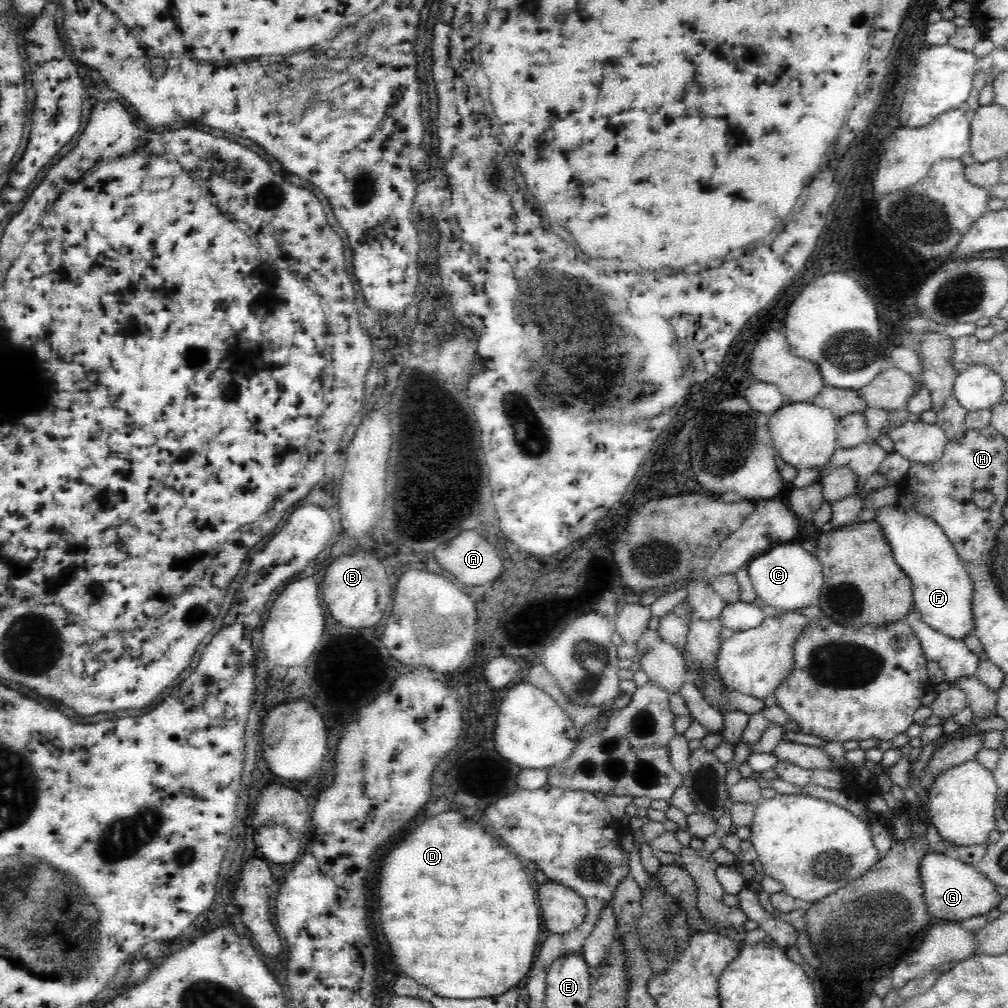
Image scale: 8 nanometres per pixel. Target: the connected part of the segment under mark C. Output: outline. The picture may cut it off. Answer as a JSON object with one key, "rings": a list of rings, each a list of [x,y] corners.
{"rings":[[[778,542],[768,550],[754,555],[745,566],[748,569],[748,575],[758,600],[762,600],[778,610],[796,610],[796,608],[810,606],[821,595],[821,588],[824,583],[823,567],[818,557],[808,552],[801,543]]]}

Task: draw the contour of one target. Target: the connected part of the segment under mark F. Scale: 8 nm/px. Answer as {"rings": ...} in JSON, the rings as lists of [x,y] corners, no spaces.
{"rings":[[[898,502],[894,504],[890,511],[886,511],[886,508],[879,508],[877,512],[879,512],[879,516],[874,520],[880,523],[882,533],[884,533],[886,541],[890,543],[890,549],[892,549],[895,562],[911,581],[913,587],[913,606],[922,613],[922,620],[934,630],[954,640],[963,641],[974,630],[974,615],[972,614],[971,601],[973,588],[970,575],[968,575],[968,571],[964,567],[964,562],[960,560],[950,539],[932,519],[922,517],[914,512],[904,513],[899,508]]]}

